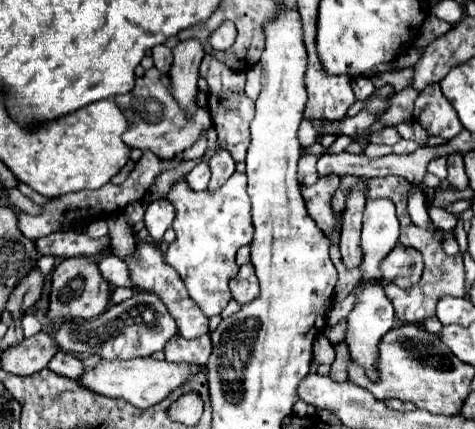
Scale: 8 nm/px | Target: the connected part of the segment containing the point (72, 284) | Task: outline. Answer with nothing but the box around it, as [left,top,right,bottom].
[50,258,110,322]

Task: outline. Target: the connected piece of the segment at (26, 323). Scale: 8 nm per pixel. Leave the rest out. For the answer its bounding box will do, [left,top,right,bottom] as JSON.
[21,313,40,338]

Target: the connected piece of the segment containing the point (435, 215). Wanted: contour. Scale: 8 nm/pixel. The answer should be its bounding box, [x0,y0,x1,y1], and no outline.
[430,208,456,230]

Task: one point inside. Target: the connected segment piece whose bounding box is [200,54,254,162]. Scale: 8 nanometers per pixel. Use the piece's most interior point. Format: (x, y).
(231, 111)

